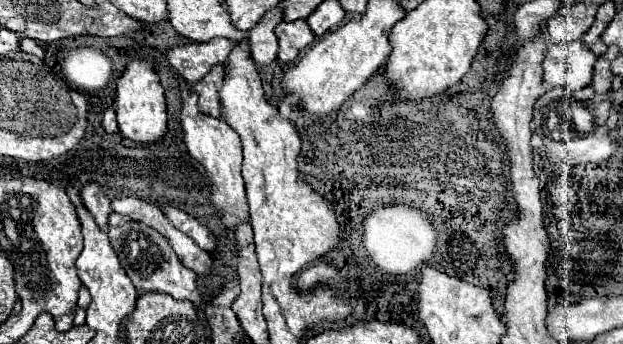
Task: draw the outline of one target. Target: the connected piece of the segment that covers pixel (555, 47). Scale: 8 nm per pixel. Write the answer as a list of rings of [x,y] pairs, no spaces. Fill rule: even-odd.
[[[583,40],[549,44],[543,60],[543,80],[549,86],[581,90],[591,84],[595,62],[597,56],[585,46]]]

